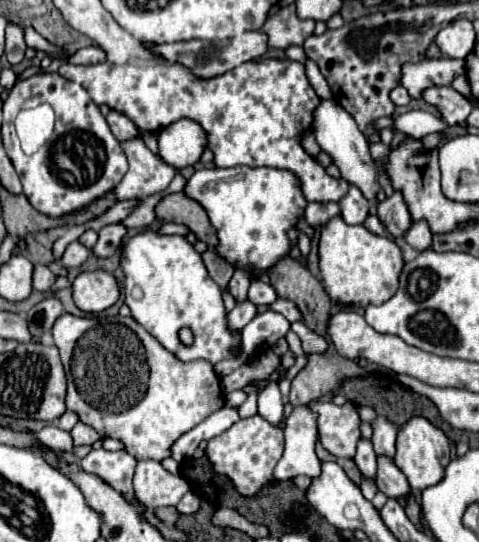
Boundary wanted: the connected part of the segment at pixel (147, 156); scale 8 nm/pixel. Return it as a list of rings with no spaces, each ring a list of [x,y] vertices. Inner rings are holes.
[[[142,139],[124,141],[122,149],[128,157],[130,169],[116,185],[114,193],[118,199],[144,199],[158,191],[164,191],[176,175],[176,169],[164,165]]]

